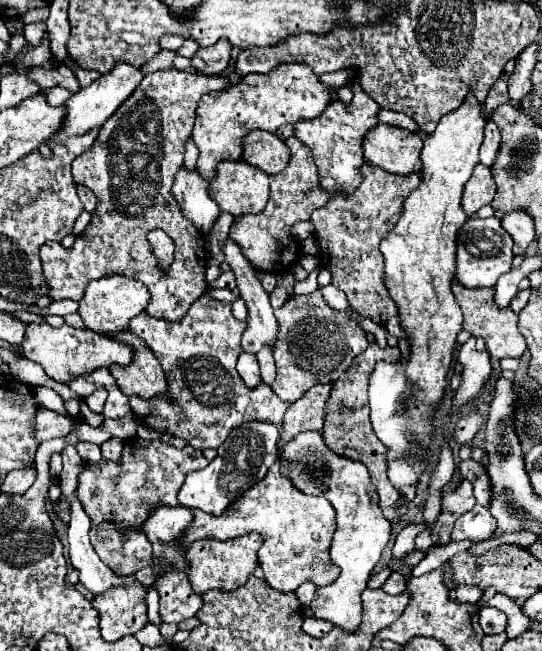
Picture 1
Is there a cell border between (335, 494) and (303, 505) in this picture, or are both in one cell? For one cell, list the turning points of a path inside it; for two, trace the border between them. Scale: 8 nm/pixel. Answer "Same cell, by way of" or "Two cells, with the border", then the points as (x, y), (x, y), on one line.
Two cells, with the border (281, 472), (300, 492), (307, 495), (320, 495), (335, 508), (337, 512), (337, 528), (329, 547), (329, 554)

